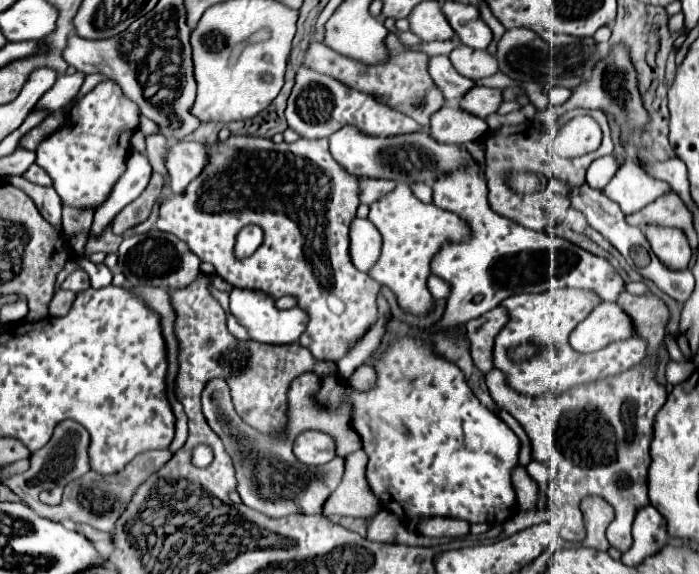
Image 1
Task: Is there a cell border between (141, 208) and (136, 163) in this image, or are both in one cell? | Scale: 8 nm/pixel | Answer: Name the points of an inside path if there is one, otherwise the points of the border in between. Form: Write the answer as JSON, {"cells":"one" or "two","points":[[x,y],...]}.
{"cells":"two","points":[[110,224],[111,220],[127,204],[136,200],[145,191],[154,171]]}

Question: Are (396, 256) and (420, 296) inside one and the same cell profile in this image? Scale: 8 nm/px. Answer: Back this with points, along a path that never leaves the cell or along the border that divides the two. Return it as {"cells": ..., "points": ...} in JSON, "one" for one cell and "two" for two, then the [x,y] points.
{"cells":"one","points":[[409,276],[408,290]]}

